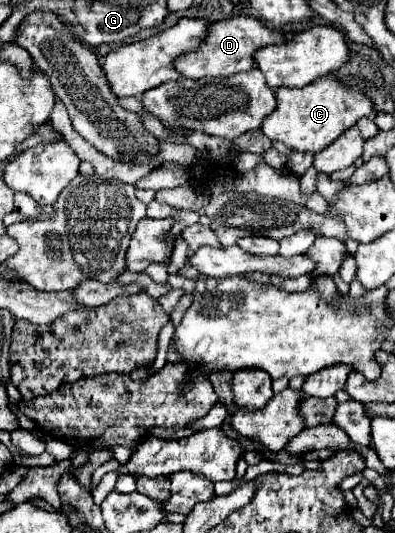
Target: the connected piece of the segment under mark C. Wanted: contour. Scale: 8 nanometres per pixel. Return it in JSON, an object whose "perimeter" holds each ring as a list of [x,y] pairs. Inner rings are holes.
{"perimeter":[[[321,77],[305,87],[279,87],[275,91],[277,107],[261,123],[261,133],[271,141],[281,141],[293,151],[317,153],[331,145],[345,129],[357,123],[361,117],[375,119],[375,109],[359,91],[349,91],[341,83],[333,83],[329,77]]]}

